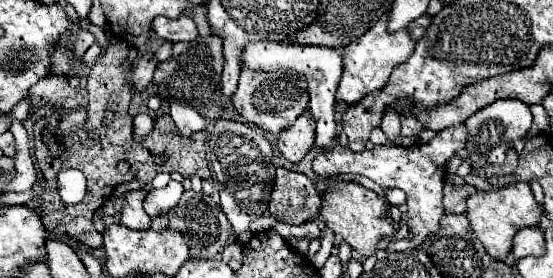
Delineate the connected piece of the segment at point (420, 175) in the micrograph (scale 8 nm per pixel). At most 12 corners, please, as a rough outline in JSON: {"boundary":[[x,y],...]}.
{"boundary":[[467,125],[429,143],[319,149],[321,177],[353,173],[407,193],[415,249],[439,231],[445,163],[467,145]]}

